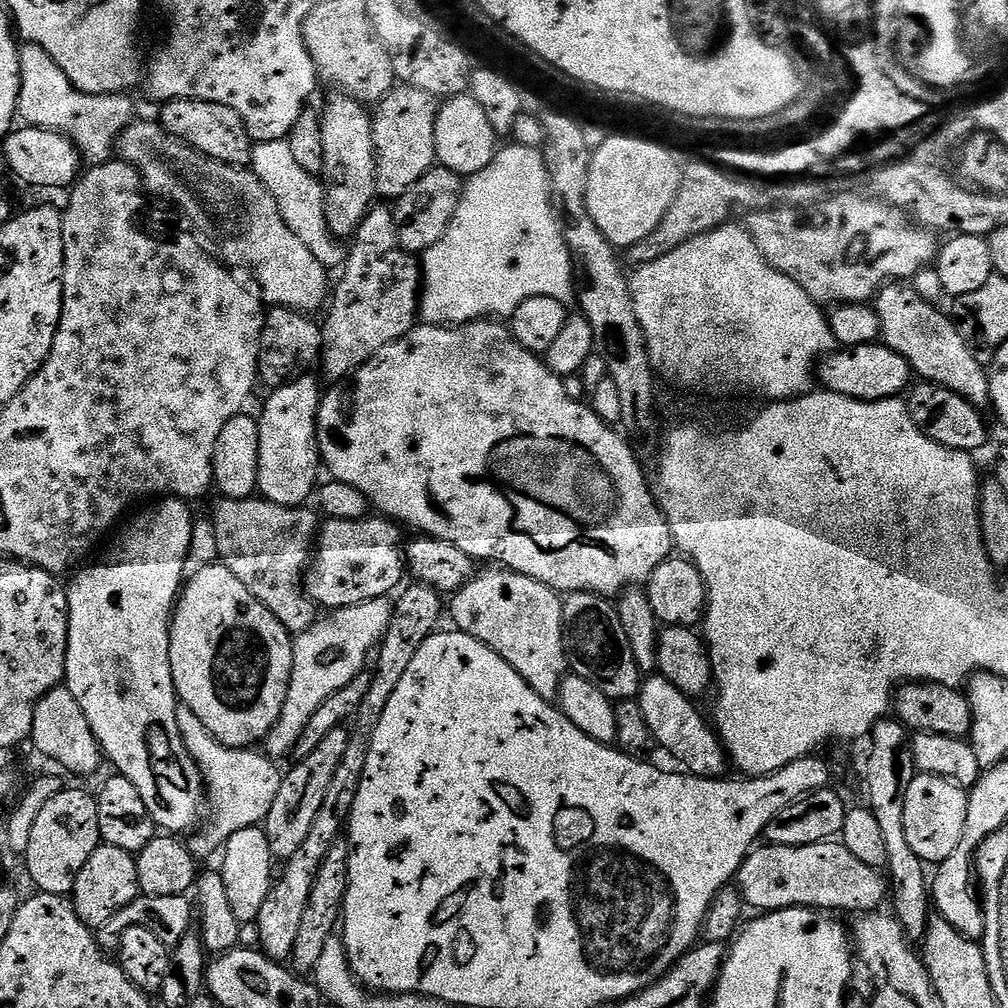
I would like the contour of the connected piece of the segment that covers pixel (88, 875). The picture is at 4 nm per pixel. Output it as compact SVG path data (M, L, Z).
M101 843L94 854L90 854L90 862L82 866L82 874L78 874L70 899L76 907L78 918L82 918L82 922L89 928L99 930L107 920L114 918L114 914L118 914L118 910L130 906L130 902L134 902L139 895L141 890L135 855L118 850L118 846Z

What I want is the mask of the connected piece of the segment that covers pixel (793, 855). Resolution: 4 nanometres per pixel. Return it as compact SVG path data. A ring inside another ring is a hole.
M824 840L821 844L806 846L765 843L764 848L760 847L753 847L749 852L735 879L745 905L749 909L757 908L757 913L787 908L814 908L831 910L833 913L867 914L883 909L889 899L890 884L885 873L854 858L843 842Z

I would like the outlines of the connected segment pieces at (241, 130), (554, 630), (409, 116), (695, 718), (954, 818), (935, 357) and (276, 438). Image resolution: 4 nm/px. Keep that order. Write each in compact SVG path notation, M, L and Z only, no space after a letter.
M169 100L161 108L164 109L158 115L159 123L164 125L169 134L191 148L197 148L202 154L221 160L224 164L244 166L251 161L254 141L248 135L240 115L230 110L230 106L218 106L214 102L201 100Z
M499 570L500 572L484 572L472 577L468 585L455 593L450 600L450 616L459 631L478 638L494 654L498 654L538 694L543 700L552 702L560 695L560 687L569 671L568 656L564 652L564 606L561 597L552 588L534 578L522 575L521 572Z
M407 86L393 87L380 101L372 122L372 141L376 147L376 196L395 198L406 194L422 174L437 163L434 128L438 111L437 97Z
M652 674L641 683L637 700L646 724L650 726L653 741L680 759L685 771L712 779L719 779L727 773L728 759L723 741L716 735L713 725L704 720L691 697L678 690L665 676Z
M918 774L906 794L906 842L910 842L910 850L932 866L950 858L950 854L958 850L958 842L962 842L967 809L968 792L960 785L946 778Z
M904 282L885 284L874 297L874 307L880 319L880 335L883 343L888 345L890 350L902 354L902 358L906 358L908 364L912 365L913 373L921 381L940 384L946 390L954 390L954 394L966 398L978 409L984 410L991 405L988 368L975 358L975 350L968 344L957 321L949 313L948 317L946 313L939 312L941 309L937 305L925 302L915 290Z
M305 374L281 388L271 389L267 395L264 409L258 412L260 437L256 486L263 499L278 506L299 508L313 499L322 476L320 446L316 438L316 415L320 412L322 387L312 374Z

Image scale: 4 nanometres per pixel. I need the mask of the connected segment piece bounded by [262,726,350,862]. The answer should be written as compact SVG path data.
M344 726L330 730L330 734L326 734L322 743L310 754L310 758L295 761L291 765L293 768L281 779L278 798L274 798L274 806L270 806L270 814L262 825L270 842L270 850L277 861L286 862L294 858L294 853L310 835L310 826L326 799L326 789L338 771L338 762L342 762L342 754L346 754L349 735L349 729Z

